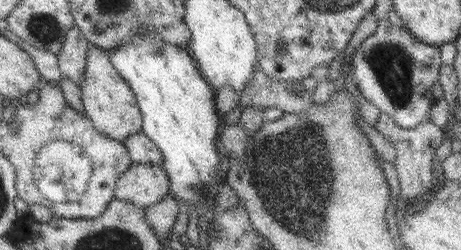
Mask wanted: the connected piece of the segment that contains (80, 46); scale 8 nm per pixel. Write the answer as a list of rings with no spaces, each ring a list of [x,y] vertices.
[[[73,25],[66,34],[65,44],[58,55],[58,65],[63,77],[70,78],[79,86],[85,78],[86,56],[91,44],[81,29]]]

